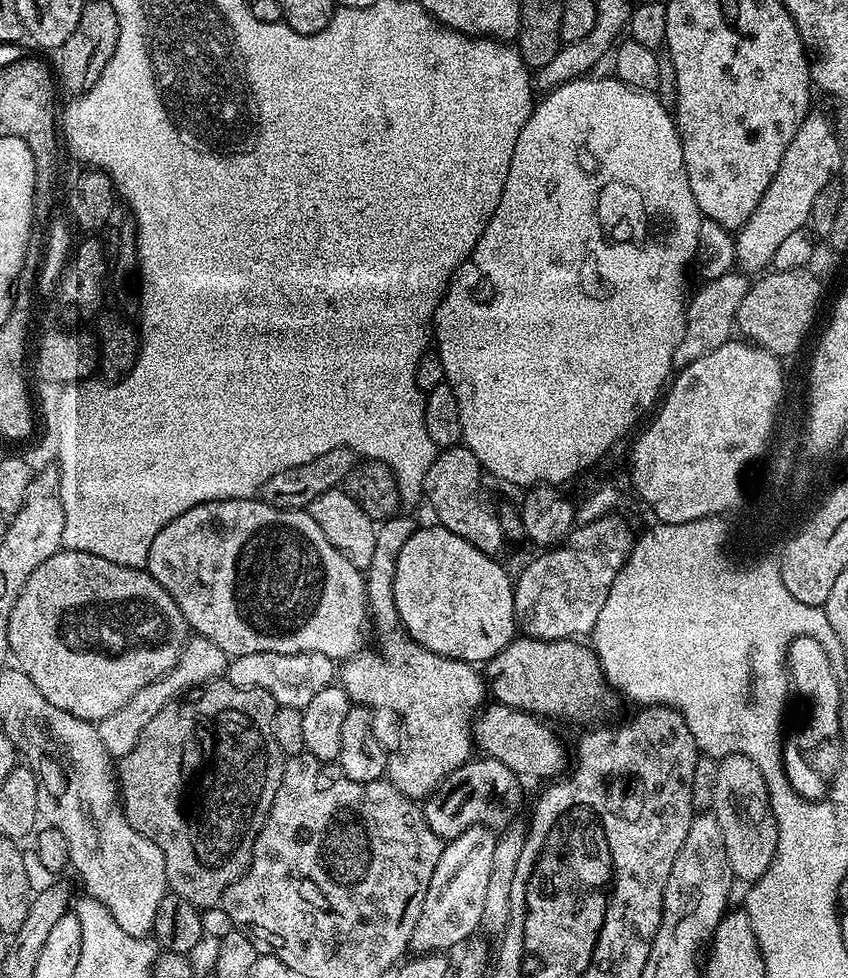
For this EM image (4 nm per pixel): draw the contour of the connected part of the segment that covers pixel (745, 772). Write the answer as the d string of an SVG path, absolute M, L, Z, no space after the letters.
M741 752L719 757L711 811L718 818L718 826L722 826L722 842L726 842L726 858L732 867L733 877L737 881L745 880L745 882L762 878L762 874L766 874L776 853L778 826L776 816L772 813L766 778L762 778L762 770L758 770L758 766L754 766L754 762L750 762L750 758L746 758Z

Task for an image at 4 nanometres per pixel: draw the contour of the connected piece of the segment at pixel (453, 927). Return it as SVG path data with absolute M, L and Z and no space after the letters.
M474 824L445 843L438 858L438 866L434 866L434 878L430 878L418 922L414 926L410 945L413 953L440 954L448 950L444 948L455 949L477 935L482 922L482 905L486 898L496 838L497 833L493 829Z

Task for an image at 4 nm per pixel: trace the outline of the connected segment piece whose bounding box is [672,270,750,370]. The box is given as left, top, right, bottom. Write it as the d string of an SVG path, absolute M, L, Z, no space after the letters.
M733 270L722 274L722 278L703 281L696 293L691 293L684 313L686 326L682 334L682 342L678 342L678 350L674 350L673 369L679 370L690 366L690 362L698 362L706 354L718 350L718 346L728 343L737 331L736 319L738 308L746 297L750 280L743 271Z

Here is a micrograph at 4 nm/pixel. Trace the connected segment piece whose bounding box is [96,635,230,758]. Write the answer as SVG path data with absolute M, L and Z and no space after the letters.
M193 635L184 645L184 650L177 658L176 665L167 674L150 682L150 686L138 690L138 694L134 694L134 698L130 698L130 702L126 702L122 710L114 710L114 714L102 718L96 724L98 738L102 738L102 746L106 746L106 750L114 758L130 754L130 750L134 750L134 742L138 742L142 730L146 730L150 718L154 718L158 710L167 708L177 698L183 697L180 695L195 684L207 686L219 681L228 671L229 659L228 653L223 652L214 642L210 642L204 636Z

